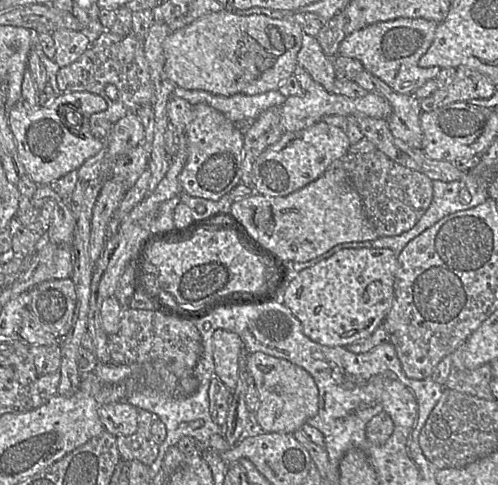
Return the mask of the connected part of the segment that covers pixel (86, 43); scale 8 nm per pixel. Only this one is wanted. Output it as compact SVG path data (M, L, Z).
M59 29L52 35L56 48L53 60L60 68L75 62L91 45L91 40L82 31Z

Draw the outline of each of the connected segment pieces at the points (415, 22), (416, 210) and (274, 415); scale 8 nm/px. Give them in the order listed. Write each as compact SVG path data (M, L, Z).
M397 18L377 22L348 34L339 45L339 54L358 59L364 69L387 83L394 91L403 94L414 92L440 73L438 66L420 67L419 59L434 40L437 25L423 18Z
M378 149L368 153L347 153L330 166L339 166L346 172L379 237L397 236L410 230L432 202L433 180L421 172L394 162Z
M263 352L247 354L246 363L259 394L259 406L254 414L264 432L293 434L317 414L318 387L312 375L304 368Z

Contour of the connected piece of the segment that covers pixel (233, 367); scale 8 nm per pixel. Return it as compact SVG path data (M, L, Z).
M226 329L215 330L212 338L215 375L228 387L232 395L238 380L243 341L237 333Z

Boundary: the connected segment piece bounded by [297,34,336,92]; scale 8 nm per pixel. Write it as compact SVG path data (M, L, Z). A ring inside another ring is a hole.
M303 35L297 62L297 66L303 67L315 82L332 92L336 79L333 61L325 55L316 36Z

